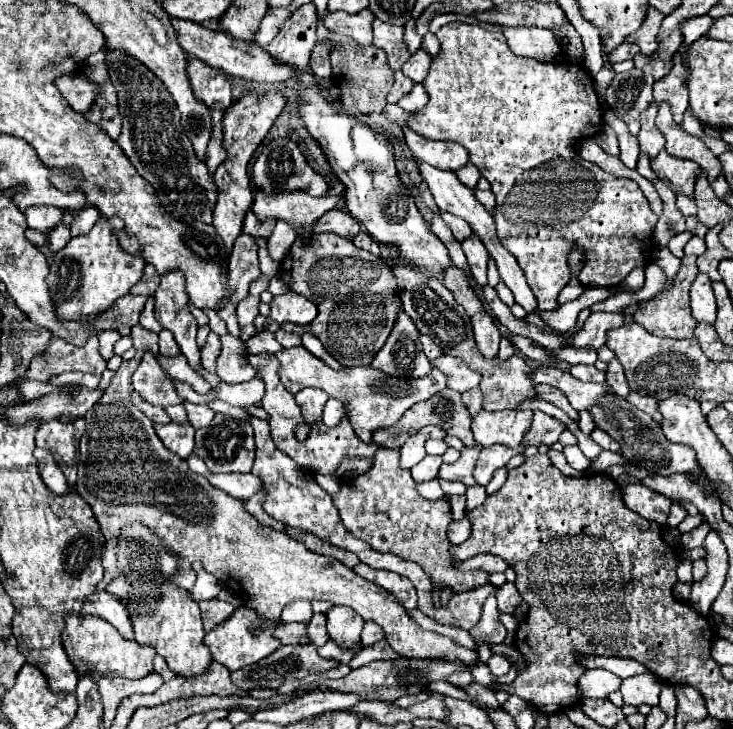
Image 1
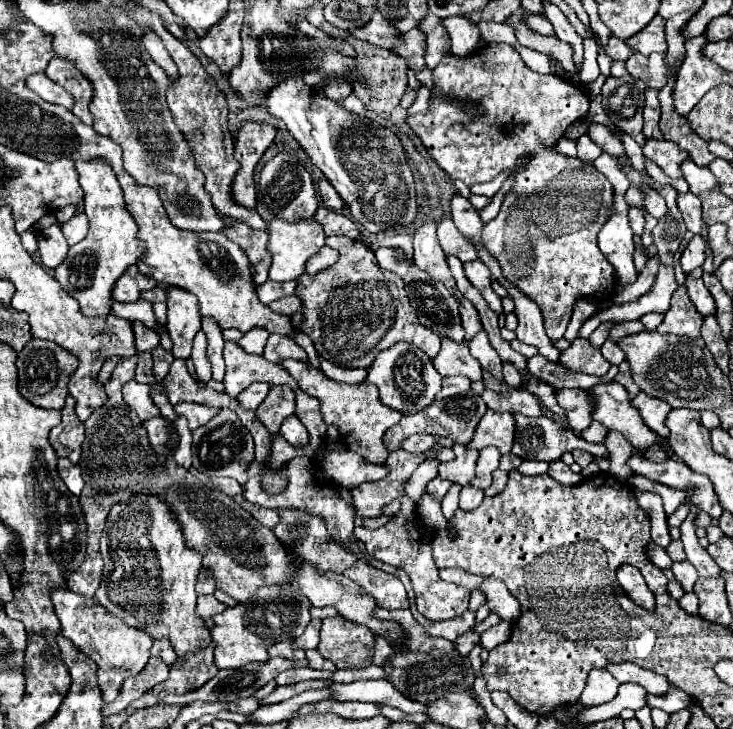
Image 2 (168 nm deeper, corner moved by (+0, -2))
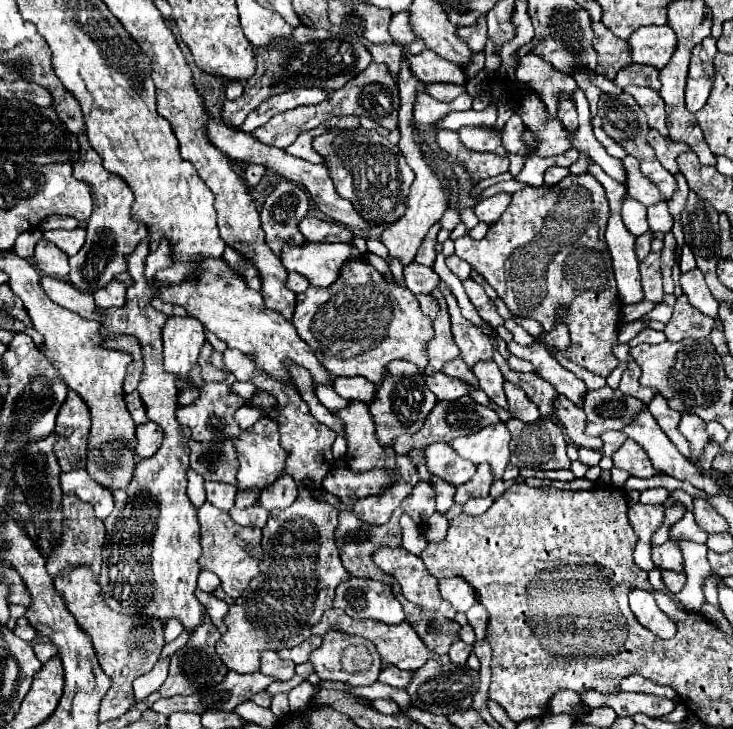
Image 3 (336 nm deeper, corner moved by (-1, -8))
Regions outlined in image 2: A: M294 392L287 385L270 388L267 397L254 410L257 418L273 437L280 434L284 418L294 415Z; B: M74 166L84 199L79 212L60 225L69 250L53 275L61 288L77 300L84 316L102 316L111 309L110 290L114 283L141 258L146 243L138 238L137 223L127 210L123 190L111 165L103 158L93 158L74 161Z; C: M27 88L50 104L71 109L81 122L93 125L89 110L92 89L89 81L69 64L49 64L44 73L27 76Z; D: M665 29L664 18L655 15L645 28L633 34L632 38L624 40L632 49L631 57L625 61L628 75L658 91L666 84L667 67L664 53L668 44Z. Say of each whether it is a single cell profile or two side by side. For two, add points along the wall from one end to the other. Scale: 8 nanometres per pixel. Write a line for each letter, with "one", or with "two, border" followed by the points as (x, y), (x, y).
A: one
B: two, border (80, 210), (87, 218), (87, 231), (79, 241), (69, 247)
C: two, border (43, 73), (57, 83), (72, 98), (72, 106), (69, 108)
D: two, border (632, 51), (636, 50), (645, 55), (653, 52), (663, 54)

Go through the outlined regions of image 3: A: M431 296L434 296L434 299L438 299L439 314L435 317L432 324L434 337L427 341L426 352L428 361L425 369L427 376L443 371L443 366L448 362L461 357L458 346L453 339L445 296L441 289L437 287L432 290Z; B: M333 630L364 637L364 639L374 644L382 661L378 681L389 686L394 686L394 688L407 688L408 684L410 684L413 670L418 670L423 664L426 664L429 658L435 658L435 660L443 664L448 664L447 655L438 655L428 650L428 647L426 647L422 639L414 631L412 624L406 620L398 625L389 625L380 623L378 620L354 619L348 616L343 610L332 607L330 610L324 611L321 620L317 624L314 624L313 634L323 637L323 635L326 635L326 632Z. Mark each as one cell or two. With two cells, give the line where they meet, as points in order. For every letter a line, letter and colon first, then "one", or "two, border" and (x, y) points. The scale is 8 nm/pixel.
A: one
B: two, border (382, 667), (389, 665), (397, 666), (411, 672)

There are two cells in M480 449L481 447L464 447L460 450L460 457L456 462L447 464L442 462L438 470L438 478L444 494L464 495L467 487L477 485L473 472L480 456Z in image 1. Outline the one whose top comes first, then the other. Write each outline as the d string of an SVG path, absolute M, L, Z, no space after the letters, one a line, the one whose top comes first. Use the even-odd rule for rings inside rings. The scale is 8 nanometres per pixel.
M464 447L460 450L460 457L456 462L447 464L442 462L438 470L438 478L443 481L457 481L466 487L476 486L473 472L480 456L480 449L481 447Z
M440 479L443 493L447 496L464 495L467 487L457 481L443 481Z

